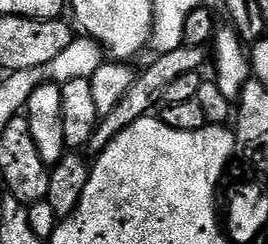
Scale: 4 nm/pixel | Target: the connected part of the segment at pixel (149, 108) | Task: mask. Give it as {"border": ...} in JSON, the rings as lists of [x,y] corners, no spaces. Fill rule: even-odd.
{"border":[[[180,45],[179,47],[175,47],[175,51],[167,51],[166,53],[158,53],[156,56],[152,58],[154,61],[150,63],[149,66],[146,67],[145,70],[138,72],[136,76],[134,76],[133,82],[131,83],[131,87],[127,87],[126,93],[123,95],[123,99],[119,99],[119,103],[115,103],[115,108],[112,109],[106,117],[100,118],[97,122],[97,126],[95,127],[95,131],[91,135],[91,139],[89,140],[89,144],[87,146],[87,153],[90,158],[95,159],[103,152],[106,147],[115,139],[115,135],[119,135],[123,132],[127,127],[131,127],[131,123],[135,123],[139,120],[140,117],[148,117],[150,114],[154,112],[164,102],[165,92],[167,91],[167,83],[172,83],[174,79],[179,79],[179,75],[187,75],[188,73],[196,73],[202,67],[201,64],[206,64],[207,61],[207,53],[204,48],[200,45]]]}

